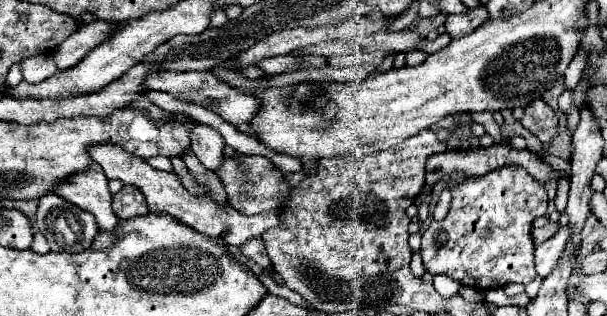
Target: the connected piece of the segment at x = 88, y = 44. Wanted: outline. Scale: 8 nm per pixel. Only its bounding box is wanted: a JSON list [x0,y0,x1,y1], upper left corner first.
[53,20,113,70]

